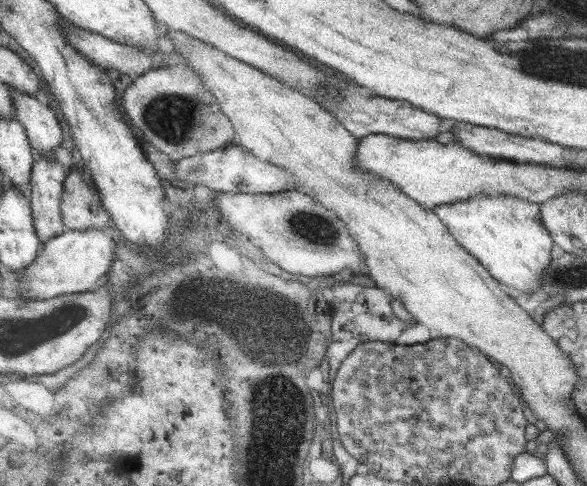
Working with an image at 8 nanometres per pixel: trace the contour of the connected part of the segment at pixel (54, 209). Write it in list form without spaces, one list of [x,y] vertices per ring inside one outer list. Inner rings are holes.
[[[38,154],[33,172],[31,198],[36,228],[43,243],[69,230],[62,208],[69,174],[55,156],[44,157]]]

